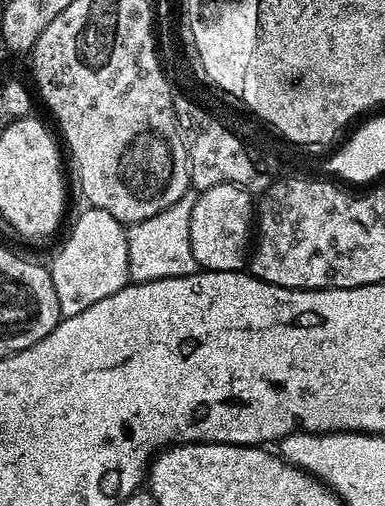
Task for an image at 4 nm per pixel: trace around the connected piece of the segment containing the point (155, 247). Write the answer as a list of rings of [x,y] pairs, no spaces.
[[[187,192],[180,200],[176,200],[176,204],[164,208],[164,212],[156,212],[156,216],[135,222],[126,230],[131,283],[188,276],[199,269],[189,239],[189,221],[192,220],[195,199],[193,193]]]

